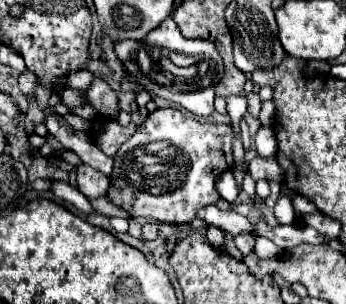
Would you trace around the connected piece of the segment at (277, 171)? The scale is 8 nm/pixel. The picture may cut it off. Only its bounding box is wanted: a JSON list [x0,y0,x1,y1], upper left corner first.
[249,156,283,182]

